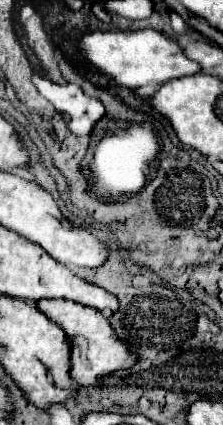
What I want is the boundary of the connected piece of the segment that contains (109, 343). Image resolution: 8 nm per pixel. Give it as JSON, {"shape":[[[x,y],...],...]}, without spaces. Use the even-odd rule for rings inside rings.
{"shape":[[[39,300],[37,310],[47,318],[57,322],[57,326],[67,334],[69,340],[69,376],[77,384],[99,386],[103,384],[101,376],[107,376],[113,370],[127,368],[135,362],[135,356],[129,354],[127,346],[117,340],[113,334],[105,312],[95,310],[91,306],[75,304],[69,300]]]}

